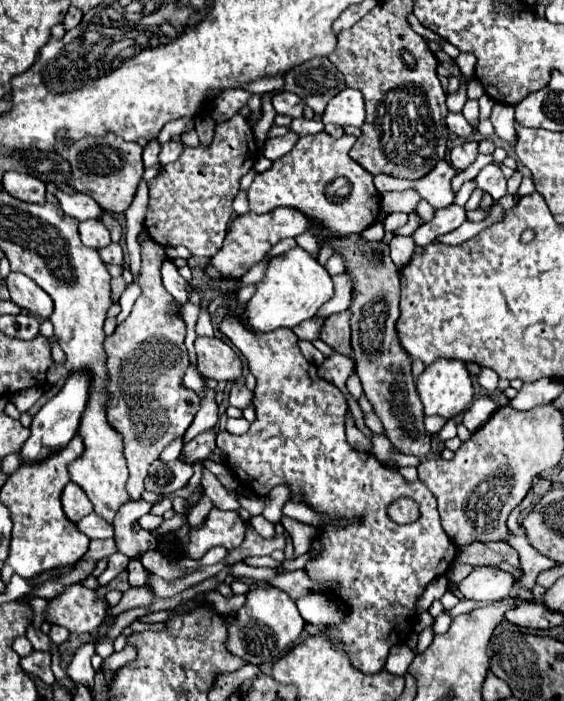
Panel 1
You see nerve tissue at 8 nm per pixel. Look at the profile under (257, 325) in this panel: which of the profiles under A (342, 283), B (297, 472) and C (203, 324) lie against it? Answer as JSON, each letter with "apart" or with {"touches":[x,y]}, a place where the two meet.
{"A":{"touches":[330,299]},"B":{"touches":[269,331]},"C":"apart"}

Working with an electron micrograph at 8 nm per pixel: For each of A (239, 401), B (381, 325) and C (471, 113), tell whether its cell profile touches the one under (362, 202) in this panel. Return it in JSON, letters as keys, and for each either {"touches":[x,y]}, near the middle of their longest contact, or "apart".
{"A":"apart","B":{"touches":[341,237]},"C":"apart"}

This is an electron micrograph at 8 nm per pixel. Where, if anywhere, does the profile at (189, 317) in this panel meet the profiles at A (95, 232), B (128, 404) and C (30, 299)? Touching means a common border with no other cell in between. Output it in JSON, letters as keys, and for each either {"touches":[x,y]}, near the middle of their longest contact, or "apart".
{"A":"apart","B":{"touches":[184,337]},"C":"apart"}

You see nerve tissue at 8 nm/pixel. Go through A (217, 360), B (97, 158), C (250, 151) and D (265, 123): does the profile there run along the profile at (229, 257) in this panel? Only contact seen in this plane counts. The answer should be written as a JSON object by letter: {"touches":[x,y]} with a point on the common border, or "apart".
{"A":"apart","B":"apart","C":{"touches":[224,237]},"D":"apart"}

